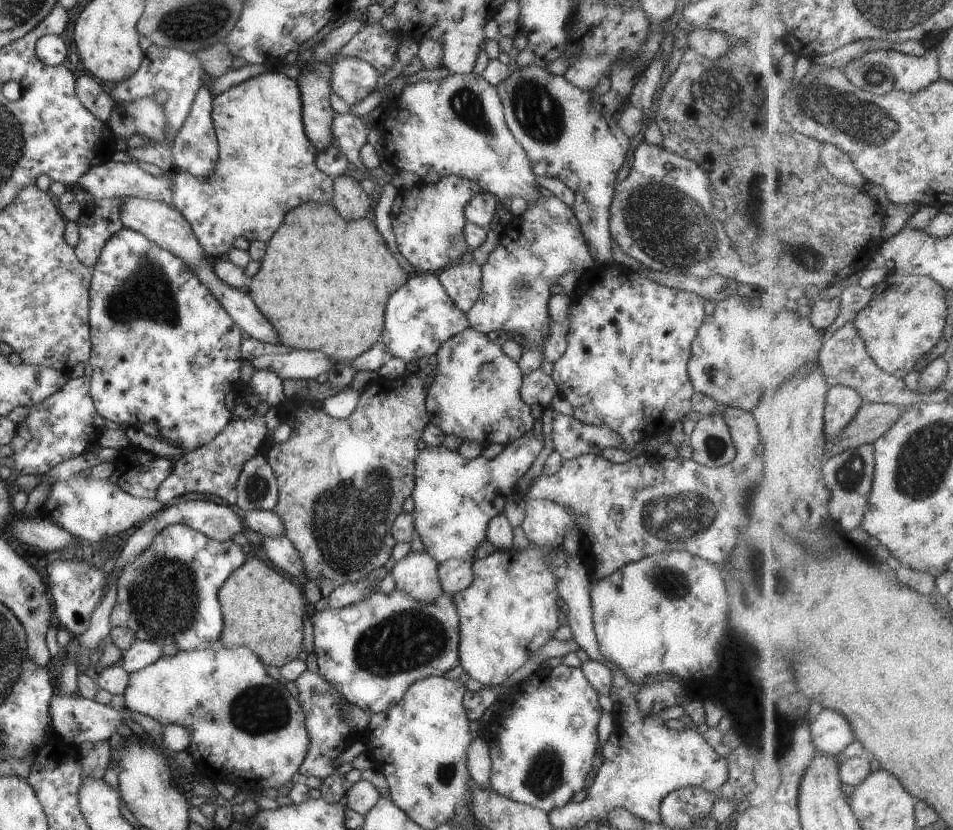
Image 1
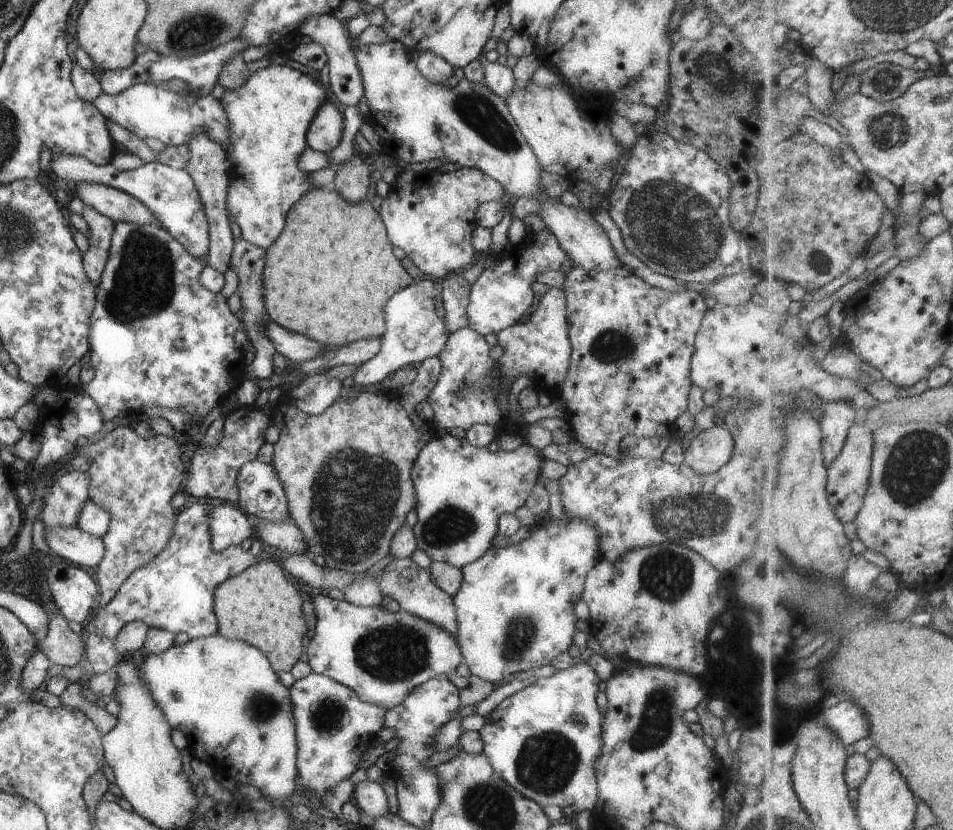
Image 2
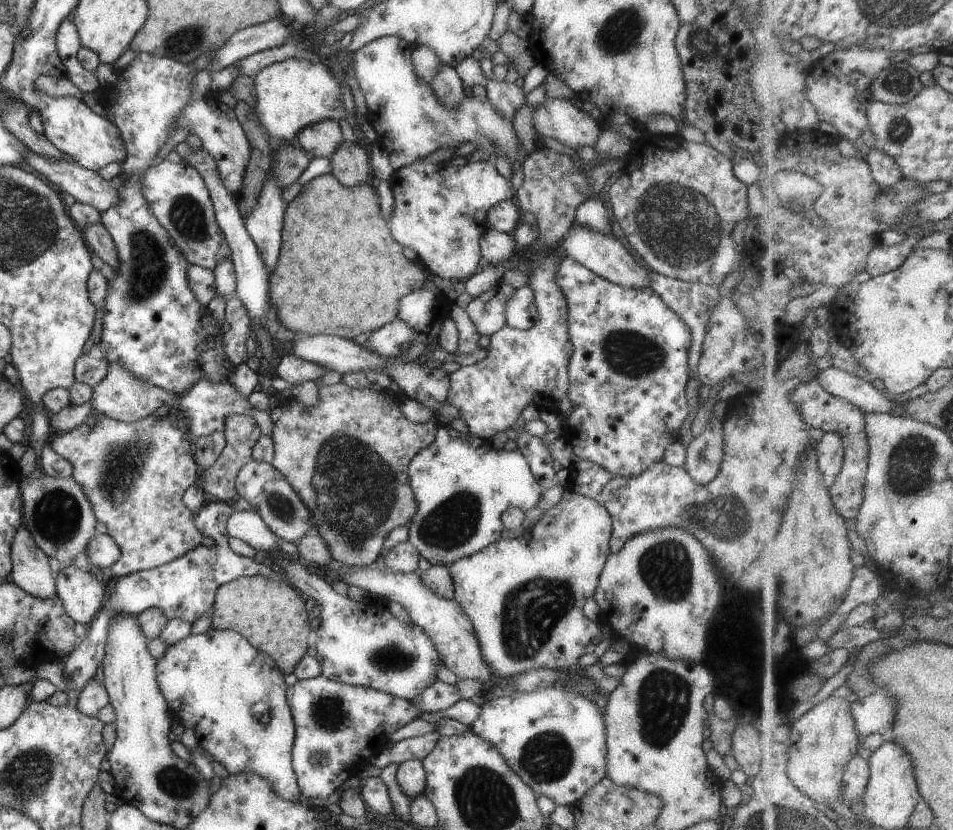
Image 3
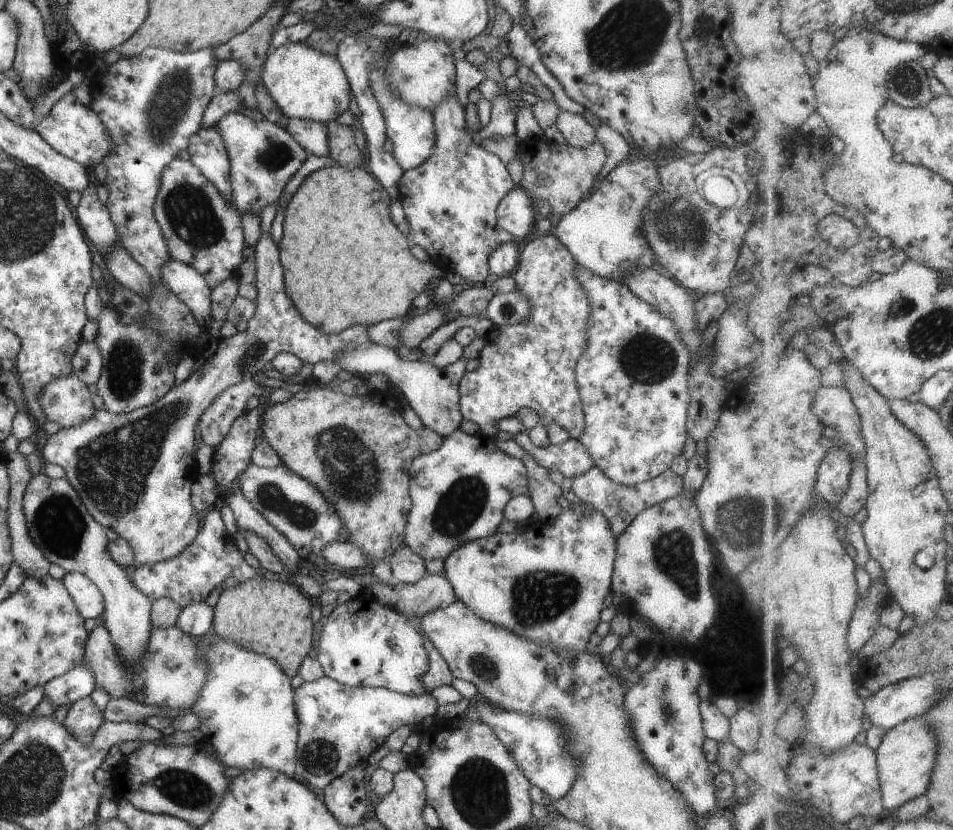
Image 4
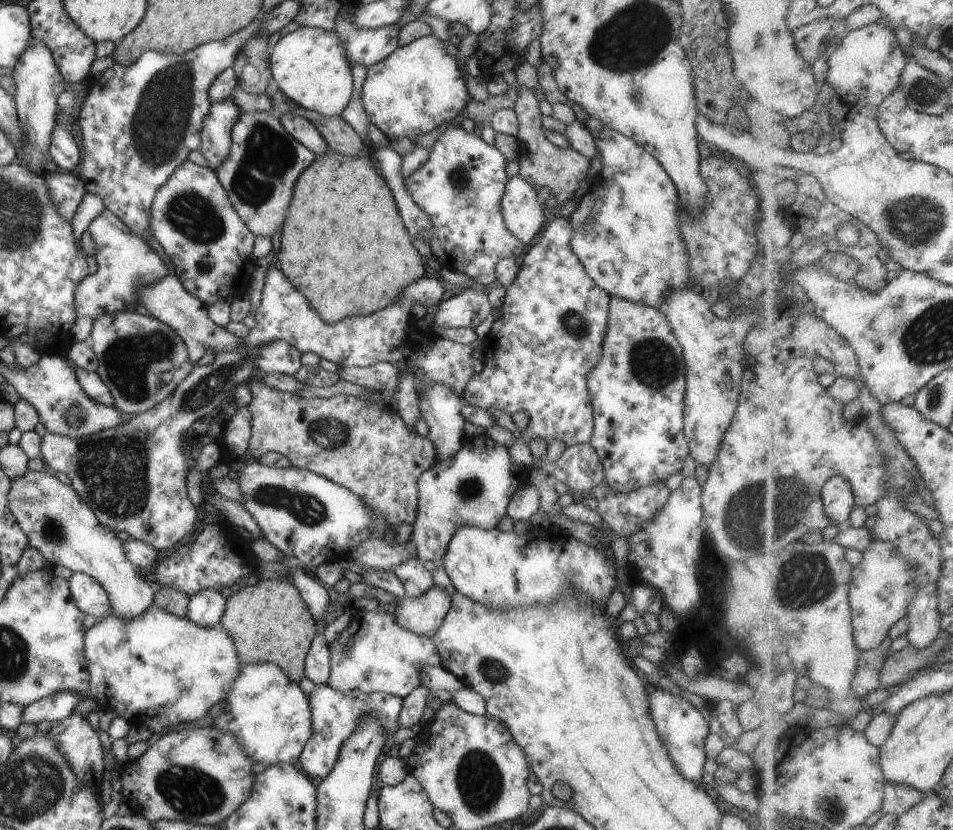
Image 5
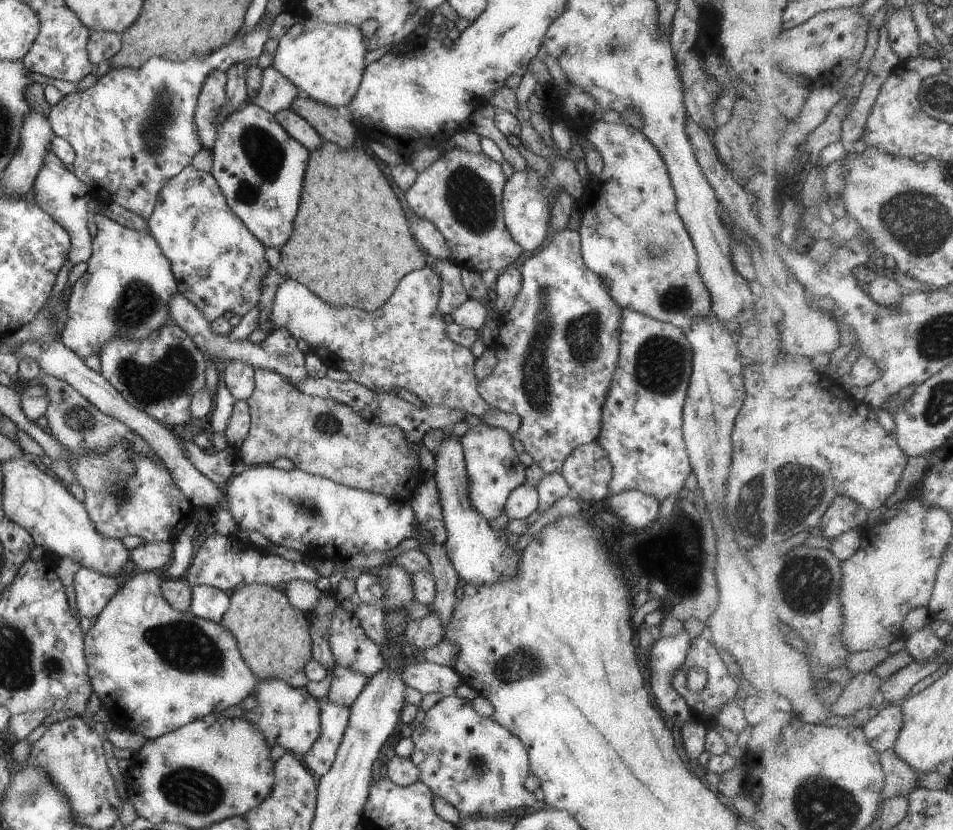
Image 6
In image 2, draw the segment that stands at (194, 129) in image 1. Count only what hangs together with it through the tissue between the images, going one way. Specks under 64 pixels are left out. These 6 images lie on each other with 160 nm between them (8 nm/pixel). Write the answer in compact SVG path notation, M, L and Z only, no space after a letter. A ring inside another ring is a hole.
M198 131L192 135L185 142L185 145L188 146L190 157L184 169L193 179L208 222L208 253L204 260L207 266L223 275L230 266L230 256L234 243L229 230L225 202L230 162L226 160L227 156L224 150L218 144L215 144L204 131Z

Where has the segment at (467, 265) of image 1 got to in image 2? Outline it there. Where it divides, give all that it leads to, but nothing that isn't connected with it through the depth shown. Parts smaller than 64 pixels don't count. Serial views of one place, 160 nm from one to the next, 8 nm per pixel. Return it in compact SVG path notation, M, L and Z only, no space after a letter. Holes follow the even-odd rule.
M461 272L451 273L442 280L441 298L444 306L444 329L447 336L457 329L468 326L466 306L470 286L463 280Z

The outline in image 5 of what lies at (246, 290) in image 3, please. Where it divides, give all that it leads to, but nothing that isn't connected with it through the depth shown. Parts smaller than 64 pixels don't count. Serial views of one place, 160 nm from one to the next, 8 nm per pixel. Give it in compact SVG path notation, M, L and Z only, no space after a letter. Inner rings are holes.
M231 97L211 103L203 117L200 128L200 147L198 150L207 160L207 167L212 171L224 161L231 144L230 132L236 118L241 114L239 107Z

